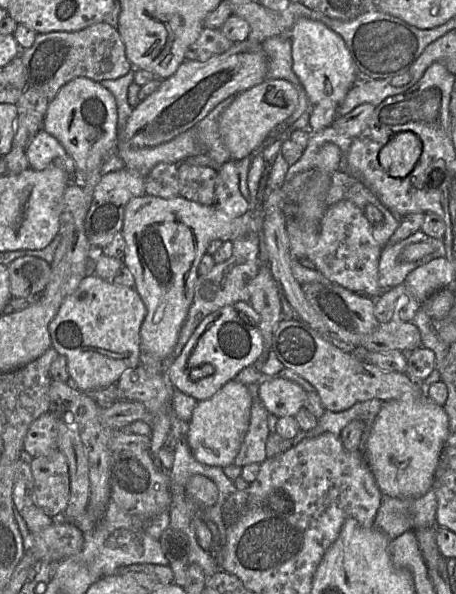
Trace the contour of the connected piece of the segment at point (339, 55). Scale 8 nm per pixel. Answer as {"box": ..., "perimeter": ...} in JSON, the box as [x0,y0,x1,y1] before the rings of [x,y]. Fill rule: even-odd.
{"box":[290,19,358,106],"perimeter":[[[298,19],[290,30],[292,69],[303,87],[311,106],[329,100],[340,106],[358,79],[349,50],[340,35],[319,21]]]}

